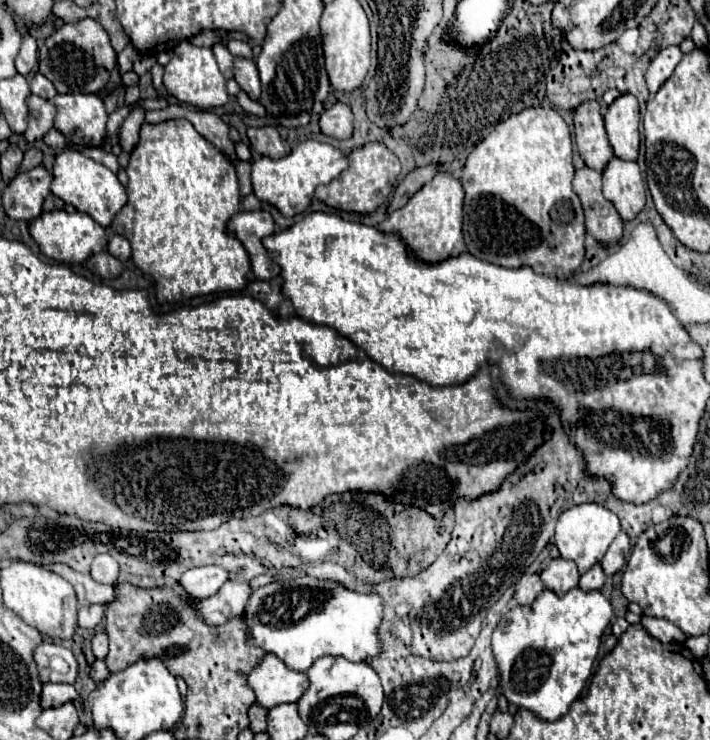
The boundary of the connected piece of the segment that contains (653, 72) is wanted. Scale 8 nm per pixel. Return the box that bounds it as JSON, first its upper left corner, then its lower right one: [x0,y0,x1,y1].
[645,47,683,93]

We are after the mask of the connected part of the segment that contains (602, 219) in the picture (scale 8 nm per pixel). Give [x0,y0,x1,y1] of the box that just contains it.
[573,167,623,247]

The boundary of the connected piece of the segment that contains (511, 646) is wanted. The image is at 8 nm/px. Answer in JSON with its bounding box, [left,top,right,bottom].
[491,587,613,721]

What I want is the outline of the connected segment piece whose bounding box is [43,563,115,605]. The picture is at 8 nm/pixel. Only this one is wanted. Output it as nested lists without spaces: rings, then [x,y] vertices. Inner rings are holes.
[[[45,563],[43,567],[49,569],[49,571],[53,571],[53,573],[57,573],[57,575],[61,575],[63,579],[67,579],[75,587],[79,605],[93,605],[93,603],[101,603],[103,605],[103,603],[113,601],[113,597],[115,597],[115,587],[113,585],[97,583],[89,575],[73,571],[69,565],[63,565],[63,563]]]

